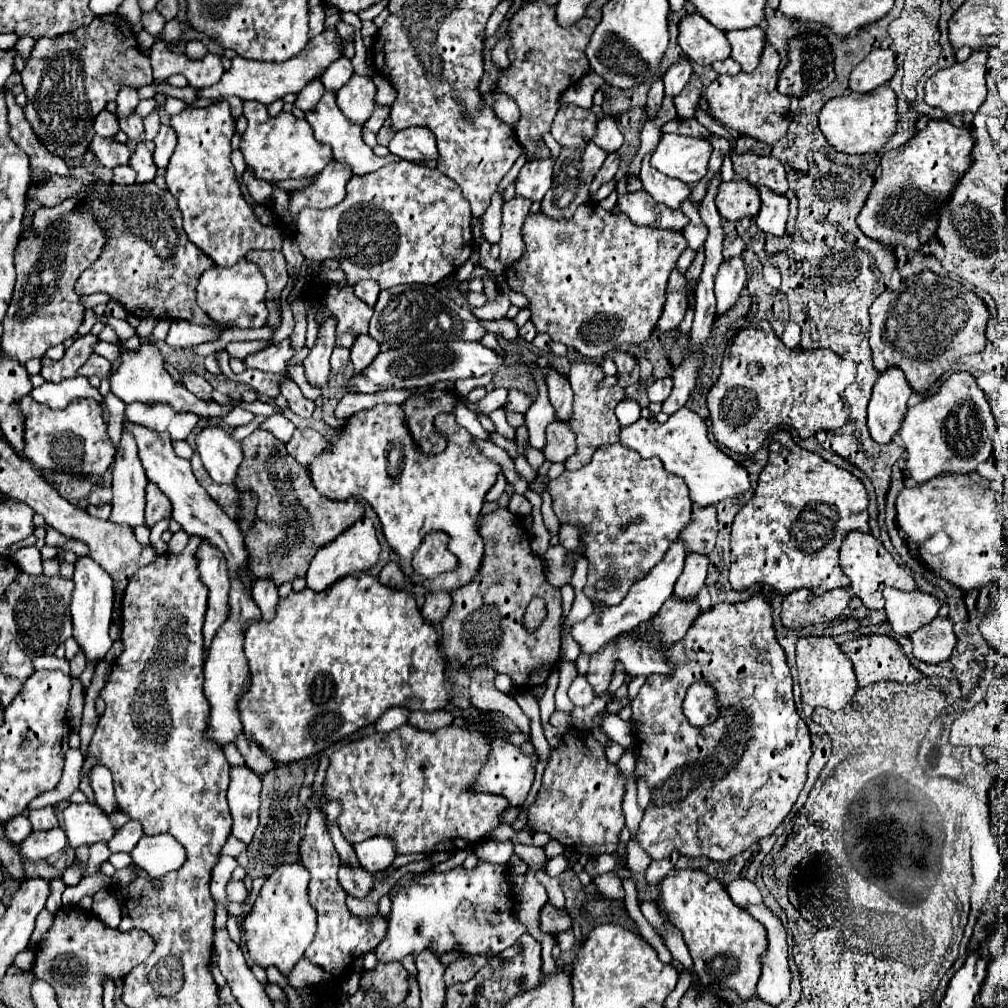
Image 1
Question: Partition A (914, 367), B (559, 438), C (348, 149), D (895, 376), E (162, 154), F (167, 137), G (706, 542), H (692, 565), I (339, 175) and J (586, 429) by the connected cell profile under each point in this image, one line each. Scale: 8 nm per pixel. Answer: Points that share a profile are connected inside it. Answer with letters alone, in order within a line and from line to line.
A
B
C
D
E F
G
H
I
J

